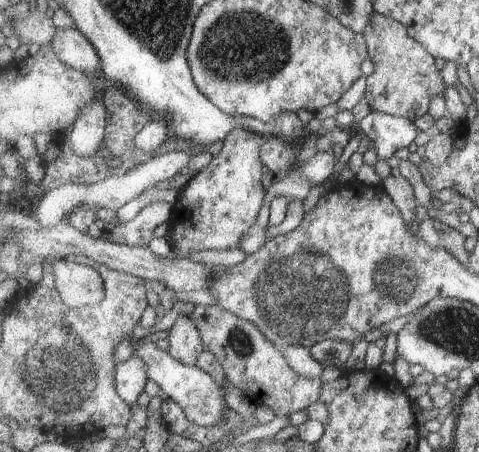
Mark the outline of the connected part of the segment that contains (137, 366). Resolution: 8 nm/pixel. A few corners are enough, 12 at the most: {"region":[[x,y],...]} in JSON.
{"region":[[131,356],[117,364],[121,398],[137,404],[149,382],[148,364]]}

